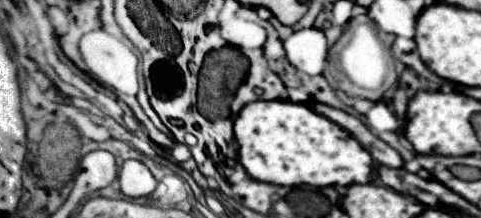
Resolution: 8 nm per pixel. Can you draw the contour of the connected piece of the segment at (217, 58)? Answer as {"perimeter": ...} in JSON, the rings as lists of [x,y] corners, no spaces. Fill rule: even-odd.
{"perimeter":[[[223,47],[219,51],[211,51],[205,57],[205,63],[203,63],[201,75],[199,75],[199,91],[197,91],[197,109],[199,109],[199,113],[203,117],[207,117],[209,121],[229,117],[231,115],[231,103],[235,99],[237,89],[247,79],[247,71],[249,71],[249,59],[241,53],[241,49]]]}

